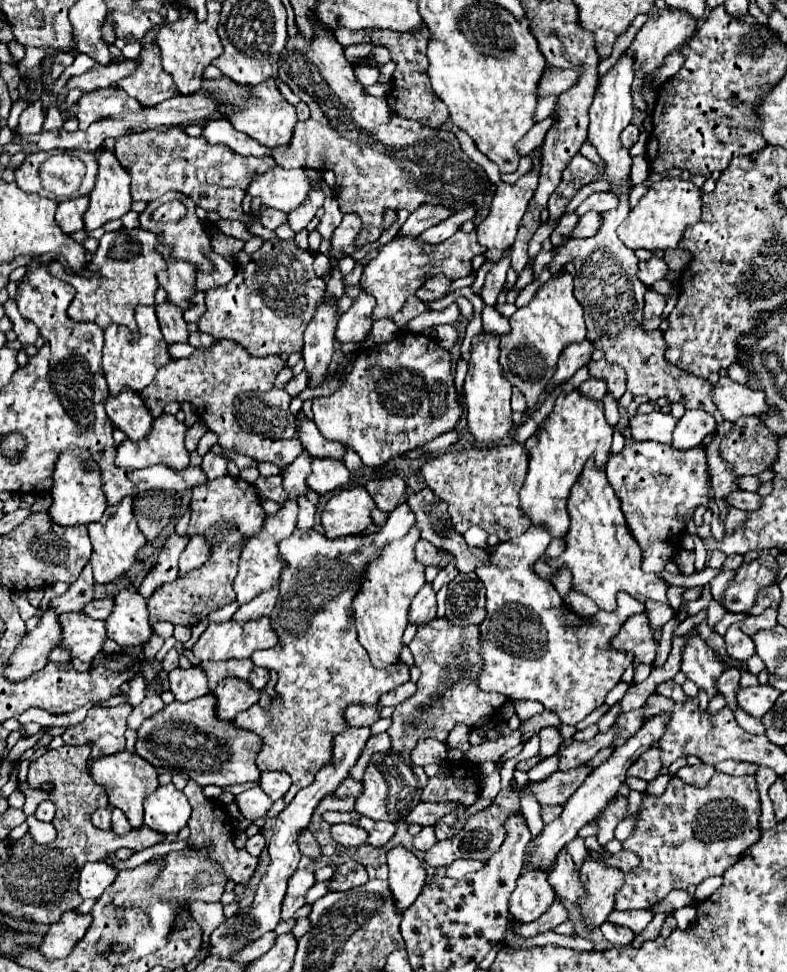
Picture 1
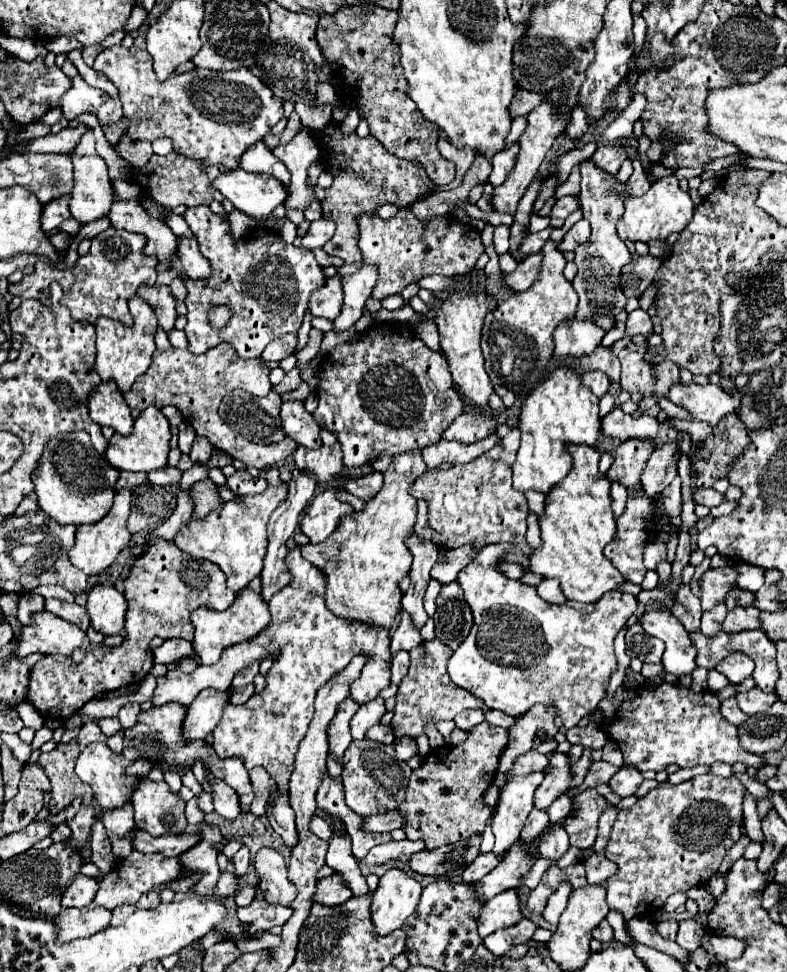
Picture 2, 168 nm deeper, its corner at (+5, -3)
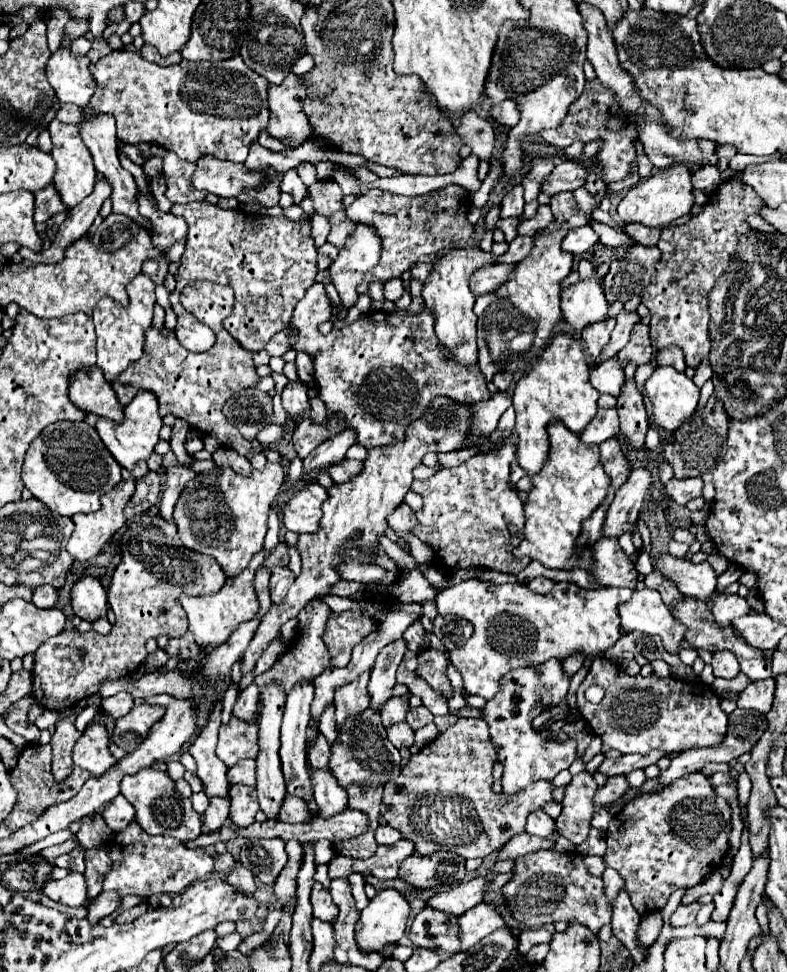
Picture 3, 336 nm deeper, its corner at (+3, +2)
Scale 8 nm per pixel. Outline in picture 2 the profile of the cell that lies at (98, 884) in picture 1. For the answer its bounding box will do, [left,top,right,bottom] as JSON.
[62,874,98,908]

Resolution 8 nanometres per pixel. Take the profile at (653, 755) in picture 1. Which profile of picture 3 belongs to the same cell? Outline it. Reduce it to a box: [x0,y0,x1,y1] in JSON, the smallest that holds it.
[594,775,628,805]

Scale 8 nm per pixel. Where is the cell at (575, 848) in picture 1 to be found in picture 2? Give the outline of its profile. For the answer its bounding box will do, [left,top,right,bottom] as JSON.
[544,882,572,924]

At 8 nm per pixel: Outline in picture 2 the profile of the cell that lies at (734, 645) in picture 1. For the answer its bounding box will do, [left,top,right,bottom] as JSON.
[716,652,752,684]

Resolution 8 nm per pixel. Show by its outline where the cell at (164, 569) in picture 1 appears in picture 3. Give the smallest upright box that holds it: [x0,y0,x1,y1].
[160,465,196,519]

